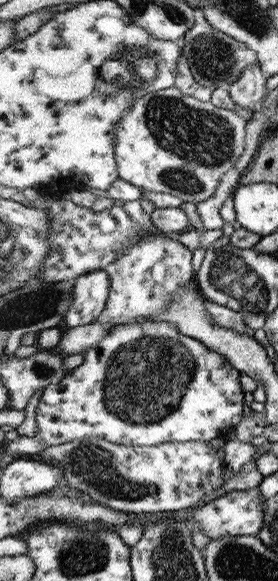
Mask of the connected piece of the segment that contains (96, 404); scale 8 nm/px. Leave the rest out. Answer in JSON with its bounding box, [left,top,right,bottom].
[37,320,244,447]

